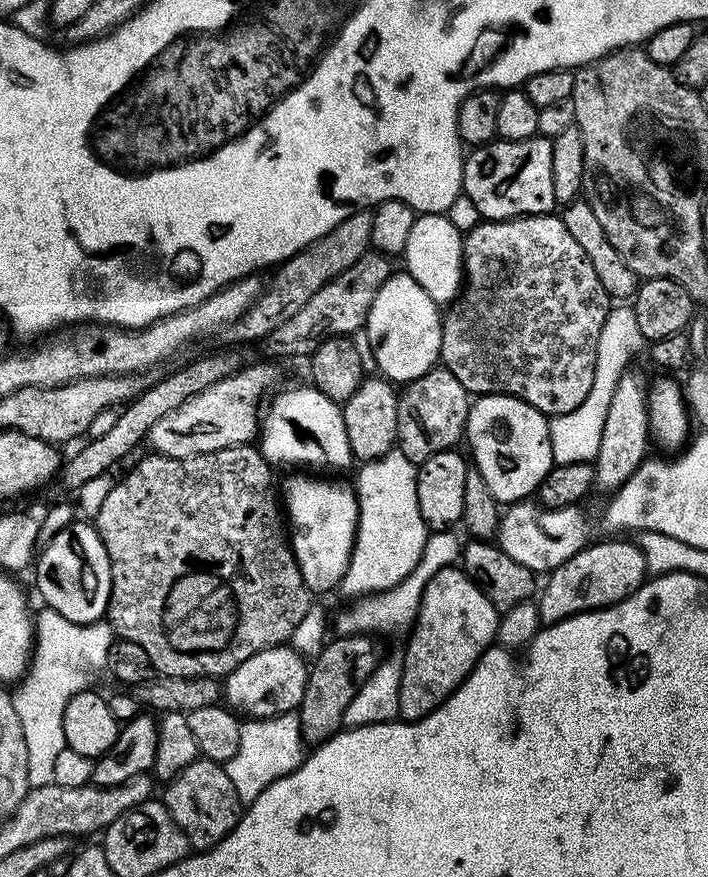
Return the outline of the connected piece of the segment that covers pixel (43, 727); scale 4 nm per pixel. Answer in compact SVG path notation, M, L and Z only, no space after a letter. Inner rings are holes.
M44 610L41 616L35 617L34 659L26 679L19 685L21 688L12 696L18 718L22 722L22 734L26 734L29 789L52 783L54 761L66 746L62 730L62 714L66 714L66 702L70 702L74 694L85 691L91 685L88 683L92 676L84 668L96 672L107 665L113 639L111 627L104 622L75 624L65 621L62 614L51 610Z

